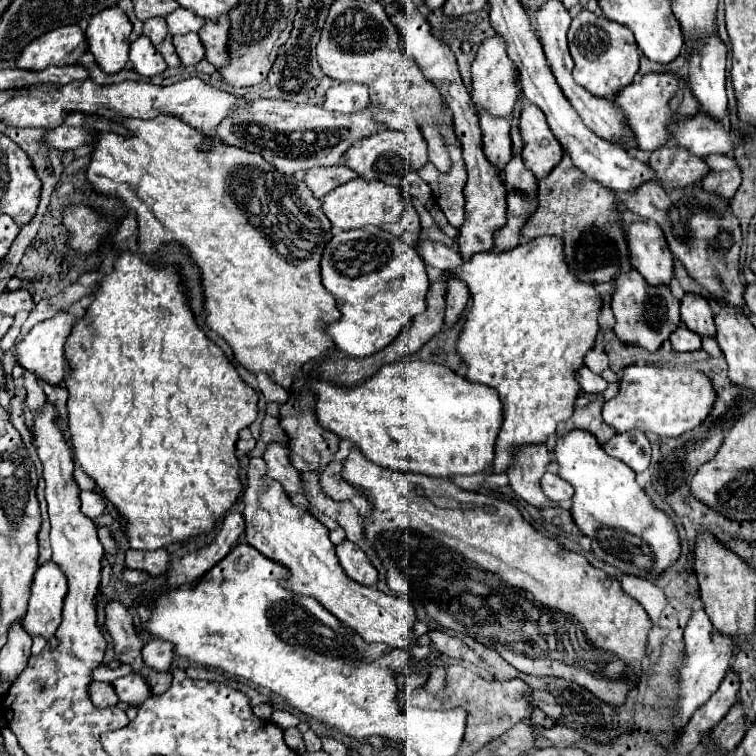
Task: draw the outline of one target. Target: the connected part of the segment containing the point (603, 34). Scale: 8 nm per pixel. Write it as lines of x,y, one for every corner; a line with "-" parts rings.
583,9
569,27
569,49
575,61
573,79
595,97
613,99
617,91
633,83
633,77
639,71
639,49
633,33
627,27
597,17
587,9

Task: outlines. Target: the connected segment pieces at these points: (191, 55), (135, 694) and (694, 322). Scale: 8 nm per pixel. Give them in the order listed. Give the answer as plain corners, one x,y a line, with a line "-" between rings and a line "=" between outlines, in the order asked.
197,33
175,35
173,45
175,45
177,55
181,57
183,65
195,65
205,57
205,47
201,47
201,39
=
129,673
121,679
115,679
113,687
115,687
119,699
123,703
129,703
129,705
141,705
145,699
151,697
149,683
139,673
=
685,293
685,297
681,299
681,321
687,329
695,331
701,337
715,337
717,327
713,317
715,315
707,299
695,293

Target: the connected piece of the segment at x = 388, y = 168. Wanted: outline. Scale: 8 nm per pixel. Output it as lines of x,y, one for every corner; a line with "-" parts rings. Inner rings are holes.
411,121
403,131
379,131
371,137
365,137
357,143
353,143
349,147
349,151
345,153
345,167
349,167
351,171
355,171
361,179
367,181
383,181
389,185
399,187
403,175
407,171
417,171
419,167
423,167
427,163
427,143
417,127
415,121

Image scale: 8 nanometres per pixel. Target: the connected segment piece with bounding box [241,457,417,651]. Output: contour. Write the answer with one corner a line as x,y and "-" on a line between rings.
261,457
251,459
247,487
241,499
245,503
243,515
247,523
247,541
265,557
289,569
291,575
285,587
295,593
315,597
327,611
355,629
367,643
385,643
391,649
411,651
411,645
417,639
413,635
415,611
411,603
403,597
389,597
379,589
369,589
367,585
359,585
349,579
339,565
333,543
329,541
329,531
309,511
295,507
283,487
267,477
265,461

